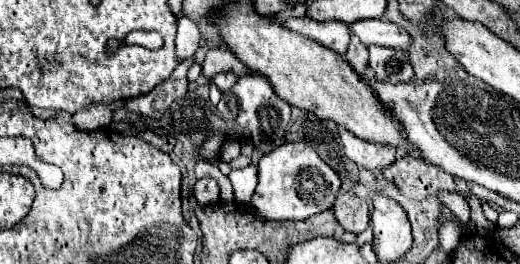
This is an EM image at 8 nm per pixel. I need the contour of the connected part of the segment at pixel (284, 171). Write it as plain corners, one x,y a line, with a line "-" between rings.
286,142
262,156
258,162
258,186
252,196
252,206
266,220
306,220
318,212
332,208
340,190
338,174
320,160
314,148
306,142

